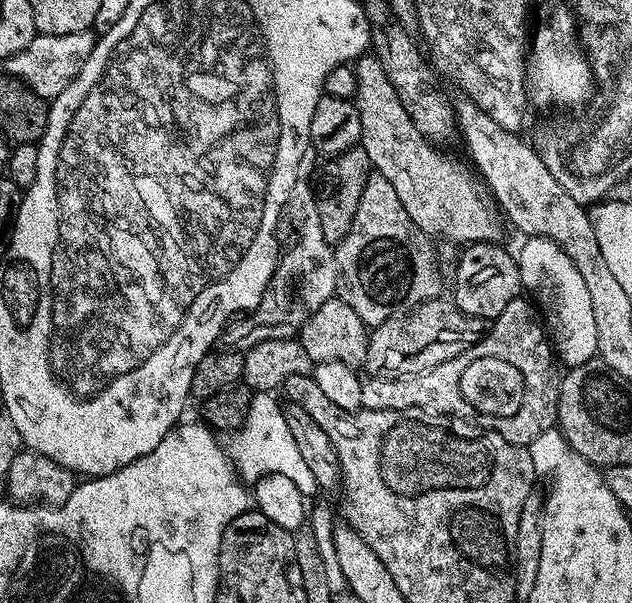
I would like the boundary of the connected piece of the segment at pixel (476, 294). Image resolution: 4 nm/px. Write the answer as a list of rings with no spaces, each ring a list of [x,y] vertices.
[[[473,242],[460,258],[460,284],[456,288],[454,301],[462,313],[472,318],[494,320],[510,304],[510,300],[521,297],[522,285],[517,259],[496,242]]]

